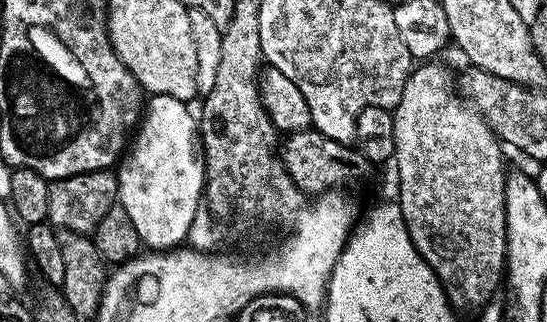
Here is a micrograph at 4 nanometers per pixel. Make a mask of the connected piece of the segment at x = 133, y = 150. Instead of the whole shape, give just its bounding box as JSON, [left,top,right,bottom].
[117,95,205,251]

